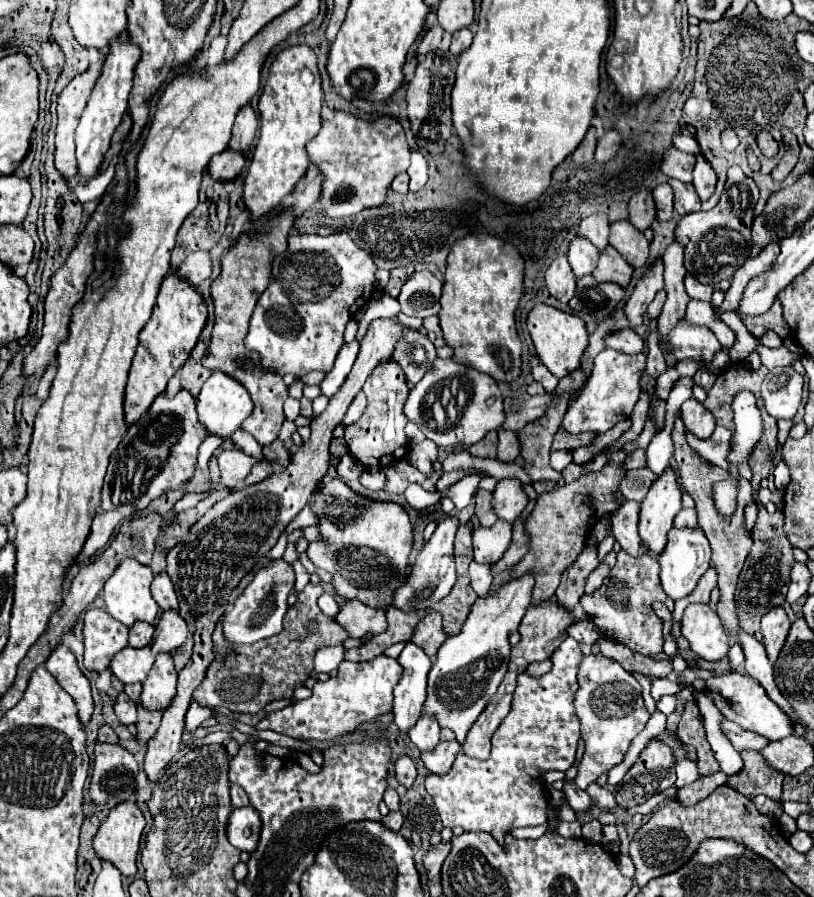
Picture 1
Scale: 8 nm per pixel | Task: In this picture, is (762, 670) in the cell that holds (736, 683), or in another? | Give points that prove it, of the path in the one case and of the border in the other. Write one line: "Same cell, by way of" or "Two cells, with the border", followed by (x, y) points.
Two cells, with the border (746, 673), (756, 682), (759, 682), (768, 693), (768, 696), (793, 719)

